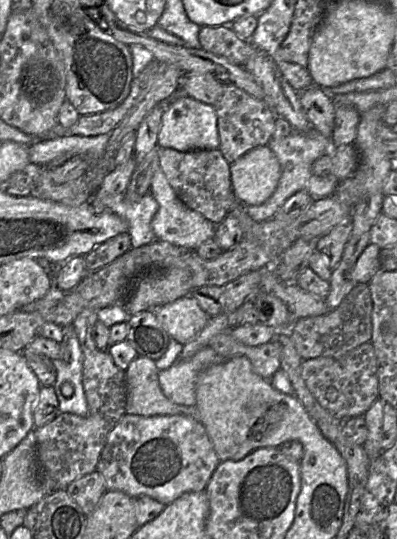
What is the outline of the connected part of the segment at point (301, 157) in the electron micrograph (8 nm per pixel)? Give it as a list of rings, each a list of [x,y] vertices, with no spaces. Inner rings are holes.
[[[312,126],[307,132],[292,131],[283,139],[271,140],[268,145],[281,164],[282,174],[274,193],[261,205],[243,206],[246,213],[256,222],[265,222],[274,217],[279,208],[296,192],[304,190],[314,201],[331,196],[338,184],[332,176],[316,176],[312,173],[312,164],[331,150],[331,138],[322,135]]]

